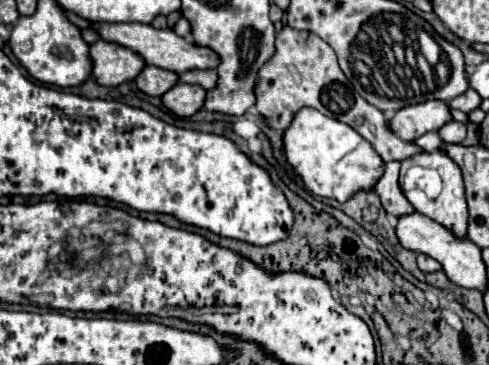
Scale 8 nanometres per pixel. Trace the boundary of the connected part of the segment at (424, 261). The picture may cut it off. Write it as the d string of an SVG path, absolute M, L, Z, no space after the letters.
M418 254L418 268L420 268L422 272L436 272L436 270L440 270L442 266L440 266L434 258L430 258L430 256L426 256L426 254Z

